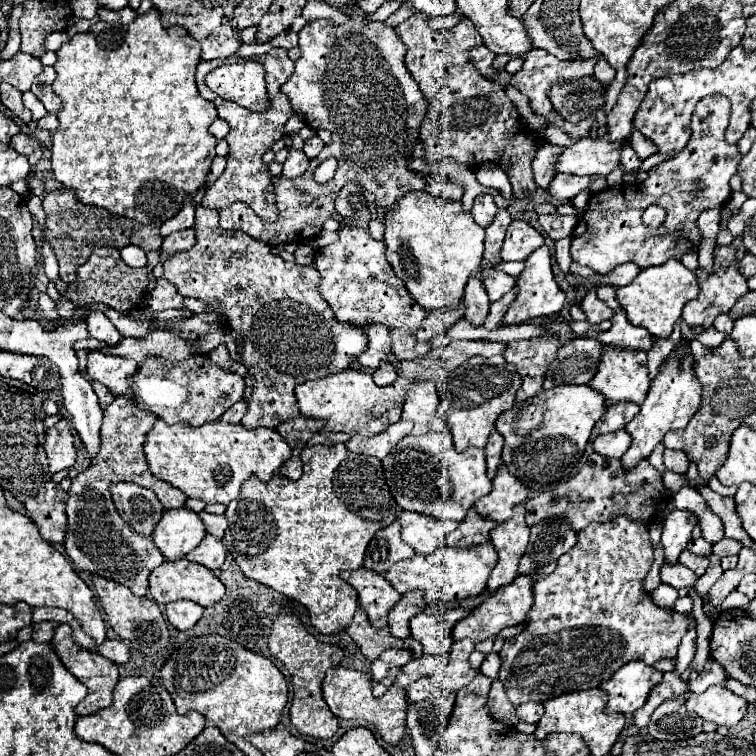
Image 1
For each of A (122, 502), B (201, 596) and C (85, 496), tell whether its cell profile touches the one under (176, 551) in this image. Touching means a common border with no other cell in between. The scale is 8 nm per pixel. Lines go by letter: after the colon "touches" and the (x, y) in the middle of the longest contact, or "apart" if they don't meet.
A: touches (157, 522)
B: touches (175, 560)
C: touches (158, 548)

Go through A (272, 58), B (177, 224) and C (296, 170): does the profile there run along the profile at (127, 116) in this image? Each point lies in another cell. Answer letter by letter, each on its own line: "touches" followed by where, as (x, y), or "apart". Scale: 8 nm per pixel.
A: touches (200, 93)
B: touches (177, 212)
C: apart

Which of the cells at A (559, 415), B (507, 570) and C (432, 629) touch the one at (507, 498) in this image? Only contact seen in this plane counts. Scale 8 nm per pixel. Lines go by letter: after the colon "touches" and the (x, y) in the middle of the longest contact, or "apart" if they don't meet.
A: touches (514, 475)
B: touches (512, 513)
C: apart

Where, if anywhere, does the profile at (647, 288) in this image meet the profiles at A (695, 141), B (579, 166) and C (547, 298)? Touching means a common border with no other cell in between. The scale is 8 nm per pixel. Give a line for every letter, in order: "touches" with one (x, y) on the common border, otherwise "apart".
A: touches (663, 262)
B: apart
C: apart

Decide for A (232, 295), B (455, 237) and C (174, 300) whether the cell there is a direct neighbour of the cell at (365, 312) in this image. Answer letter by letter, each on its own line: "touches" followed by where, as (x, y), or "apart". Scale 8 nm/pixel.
A: touches (329, 304)
B: touches (401, 279)
C: apart

